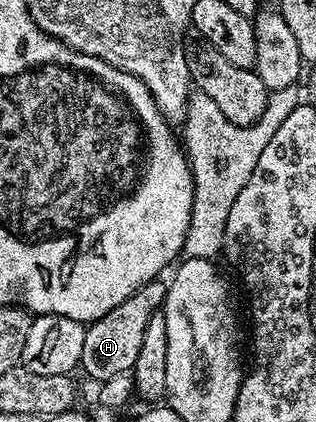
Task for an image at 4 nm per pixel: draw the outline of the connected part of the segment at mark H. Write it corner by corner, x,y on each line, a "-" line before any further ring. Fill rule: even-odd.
163,280
147,281
142,287
138,287
138,291
134,291
134,295
118,303
114,311
106,311
106,315
91,322
84,331
79,368
85,369
96,383
103,383
111,376
123,372
131,374
134,359
138,359
138,351
146,335
146,322
150,320
150,315
161,312
167,294
168,286

